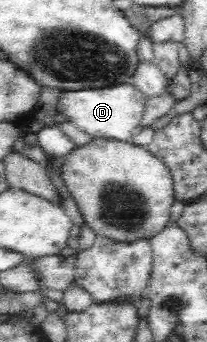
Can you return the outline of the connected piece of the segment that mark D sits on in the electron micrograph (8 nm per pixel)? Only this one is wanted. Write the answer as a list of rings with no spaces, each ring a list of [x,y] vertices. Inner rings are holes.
[[[121,82],[113,85],[87,86],[83,89],[63,90],[57,110],[61,111],[66,119],[77,129],[89,133],[91,137],[107,136],[121,141],[131,140],[132,132],[137,129],[144,108],[145,94],[141,93],[132,83]]]

